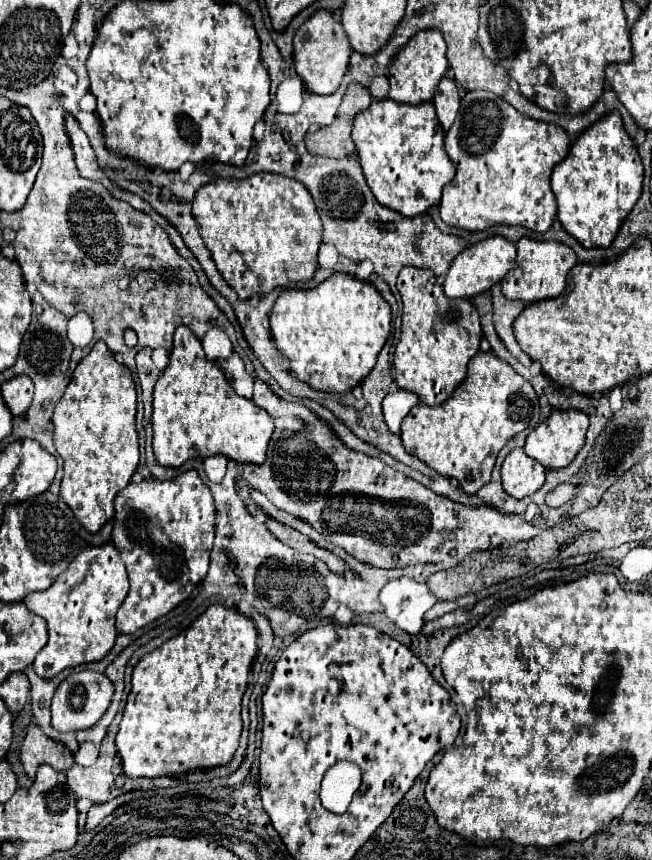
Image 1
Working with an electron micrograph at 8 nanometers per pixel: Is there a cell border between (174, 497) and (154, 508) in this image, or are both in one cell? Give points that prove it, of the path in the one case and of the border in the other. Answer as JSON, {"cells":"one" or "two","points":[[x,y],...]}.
{"cells":"one","points":[[164,503]]}

